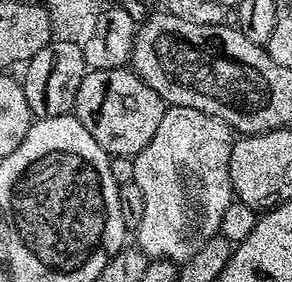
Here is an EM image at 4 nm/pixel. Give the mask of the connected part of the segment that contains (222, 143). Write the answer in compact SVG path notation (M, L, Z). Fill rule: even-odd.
M169 107L163 113L163 121L159 121L159 129L155 129L155 137L151 137L151 141L146 147L135 156L134 163L134 179L133 182L139 185L140 191L143 193L143 221L135 229L136 246L141 248L143 254L148 255L150 259L169 259L172 263L178 265L190 259L204 245L206 241L211 241L213 235L218 234L223 221L223 209L227 209L227 205L234 202L235 196L233 186L231 185L231 173L228 167L231 165L231 149L235 142L234 132L223 121L219 121L215 117L211 117L207 113L199 113L199 109L187 109L186 107Z

